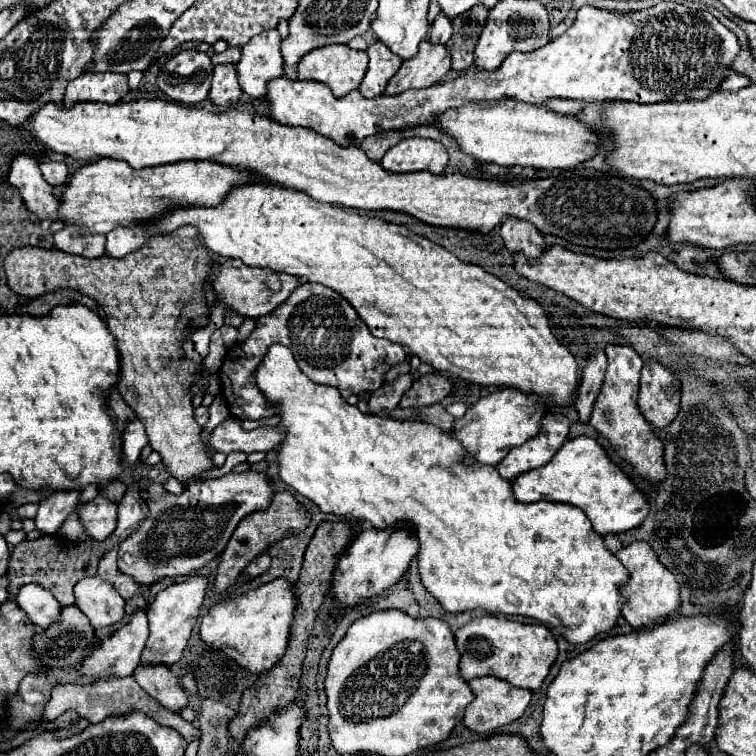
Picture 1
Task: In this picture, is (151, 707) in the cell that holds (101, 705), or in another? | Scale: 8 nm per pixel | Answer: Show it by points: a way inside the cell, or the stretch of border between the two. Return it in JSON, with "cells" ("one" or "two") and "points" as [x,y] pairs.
{"cells":"one","points":[[126,707]]}

